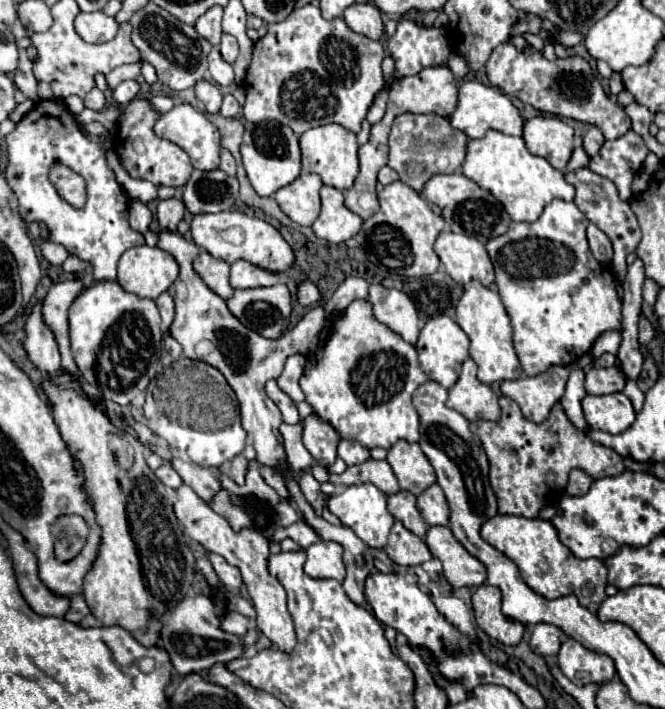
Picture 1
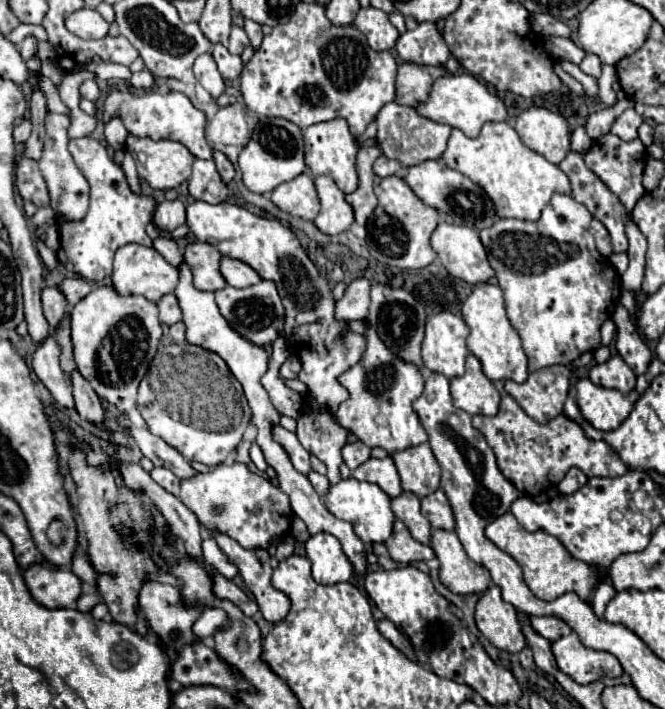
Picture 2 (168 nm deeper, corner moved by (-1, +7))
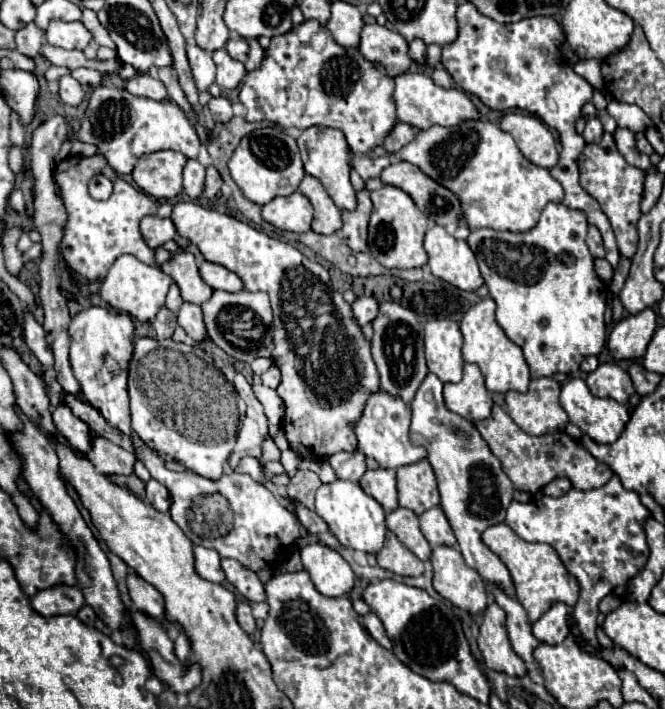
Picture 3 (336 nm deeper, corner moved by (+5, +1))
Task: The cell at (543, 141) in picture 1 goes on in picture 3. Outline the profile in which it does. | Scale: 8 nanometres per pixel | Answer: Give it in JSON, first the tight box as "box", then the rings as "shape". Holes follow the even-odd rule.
{"box":[500,114,558,168],"shape":[[[506,114],[500,120],[500,130],[514,136],[520,152],[536,166],[552,168],[558,164],[556,140],[548,126],[536,116]]]}

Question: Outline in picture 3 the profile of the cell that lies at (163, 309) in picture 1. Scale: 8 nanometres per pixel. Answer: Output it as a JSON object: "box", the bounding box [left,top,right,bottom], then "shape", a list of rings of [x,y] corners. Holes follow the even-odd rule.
{"box":[152,308,178,338],"shape":[[[160,308],[160,312],[158,312],[156,320],[152,322],[152,326],[156,328],[158,338],[170,338],[170,336],[174,334],[176,326],[178,326],[178,322],[176,322],[176,314],[170,312],[168,308]]]}

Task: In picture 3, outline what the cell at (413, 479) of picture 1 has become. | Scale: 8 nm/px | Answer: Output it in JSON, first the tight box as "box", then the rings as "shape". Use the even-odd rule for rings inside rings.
{"box":[396,460,440,516],"shape":[[[420,460],[420,464],[398,468],[396,476],[398,476],[398,502],[402,508],[408,508],[420,516],[422,512],[440,504],[436,476],[428,460]]]}

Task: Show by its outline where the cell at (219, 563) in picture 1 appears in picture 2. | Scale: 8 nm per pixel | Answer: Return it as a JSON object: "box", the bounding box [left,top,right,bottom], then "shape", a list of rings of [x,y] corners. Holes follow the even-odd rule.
{"box":[202,538,238,578],"shape":[[[208,538],[202,542],[202,552],[204,552],[204,560],[208,566],[216,568],[222,576],[226,578],[234,578],[238,574],[238,568],[226,558],[226,554],[218,548],[218,544],[214,542],[214,538]]]}

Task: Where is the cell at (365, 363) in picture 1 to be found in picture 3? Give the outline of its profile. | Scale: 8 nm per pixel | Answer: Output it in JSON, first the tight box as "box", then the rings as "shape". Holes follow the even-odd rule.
{"box":[354,392,428,468],"shape":[[[376,392],[368,398],[364,414],[360,422],[356,422],[354,432],[358,438],[358,450],[366,456],[372,456],[380,468],[400,468],[408,464],[416,464],[428,456],[428,452],[420,446],[414,446],[408,438],[410,428],[410,406],[406,406],[400,398],[388,396],[386,392]]]}

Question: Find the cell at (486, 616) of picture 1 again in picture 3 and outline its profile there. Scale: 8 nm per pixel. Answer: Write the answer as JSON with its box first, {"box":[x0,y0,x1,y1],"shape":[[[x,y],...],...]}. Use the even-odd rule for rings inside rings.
{"box":[478,604,526,676],"shape":[[[488,604],[484,612],[484,620],[478,634],[478,646],[484,658],[484,664],[496,672],[504,672],[508,676],[526,676],[524,662],[516,656],[510,646],[506,634],[506,616],[498,604]]]}

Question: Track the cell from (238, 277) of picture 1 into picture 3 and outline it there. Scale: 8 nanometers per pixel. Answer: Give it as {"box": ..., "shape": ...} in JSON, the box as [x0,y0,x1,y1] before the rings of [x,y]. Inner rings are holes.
{"box":[198,260,244,292],"shape":[[[202,260],[202,262],[198,264],[198,270],[200,270],[202,280],[204,280],[212,290],[224,290],[224,292],[240,292],[240,290],[244,290],[244,284],[242,284],[242,280],[238,278],[238,274],[230,272],[228,268],[224,268],[224,266],[220,266],[220,264]]]}

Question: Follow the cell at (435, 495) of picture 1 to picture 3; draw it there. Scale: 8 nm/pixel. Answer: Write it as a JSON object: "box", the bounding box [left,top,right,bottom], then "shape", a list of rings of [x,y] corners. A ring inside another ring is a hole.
{"box":[420,506,456,546],"shape":[[[440,506],[430,508],[428,512],[424,512],[420,516],[420,530],[426,536],[426,540],[430,542],[430,546],[454,546],[456,544],[456,536],[448,524],[446,514],[442,512]]]}

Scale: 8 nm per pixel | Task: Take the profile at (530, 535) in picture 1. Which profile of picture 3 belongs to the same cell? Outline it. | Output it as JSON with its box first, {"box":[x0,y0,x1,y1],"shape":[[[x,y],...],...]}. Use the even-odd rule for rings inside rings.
{"box":[482,524,580,624],"shape":[[[496,524],[496,526],[486,528],[482,534],[482,540],[506,564],[510,578],[514,582],[516,600],[528,612],[530,624],[534,624],[556,602],[564,602],[568,606],[576,604],[580,586],[578,586],[576,578],[566,572],[564,564],[560,562],[560,558],[552,546],[540,544],[540,542],[526,542],[526,540],[518,538],[514,534],[514,530],[508,528],[506,524]]]}

